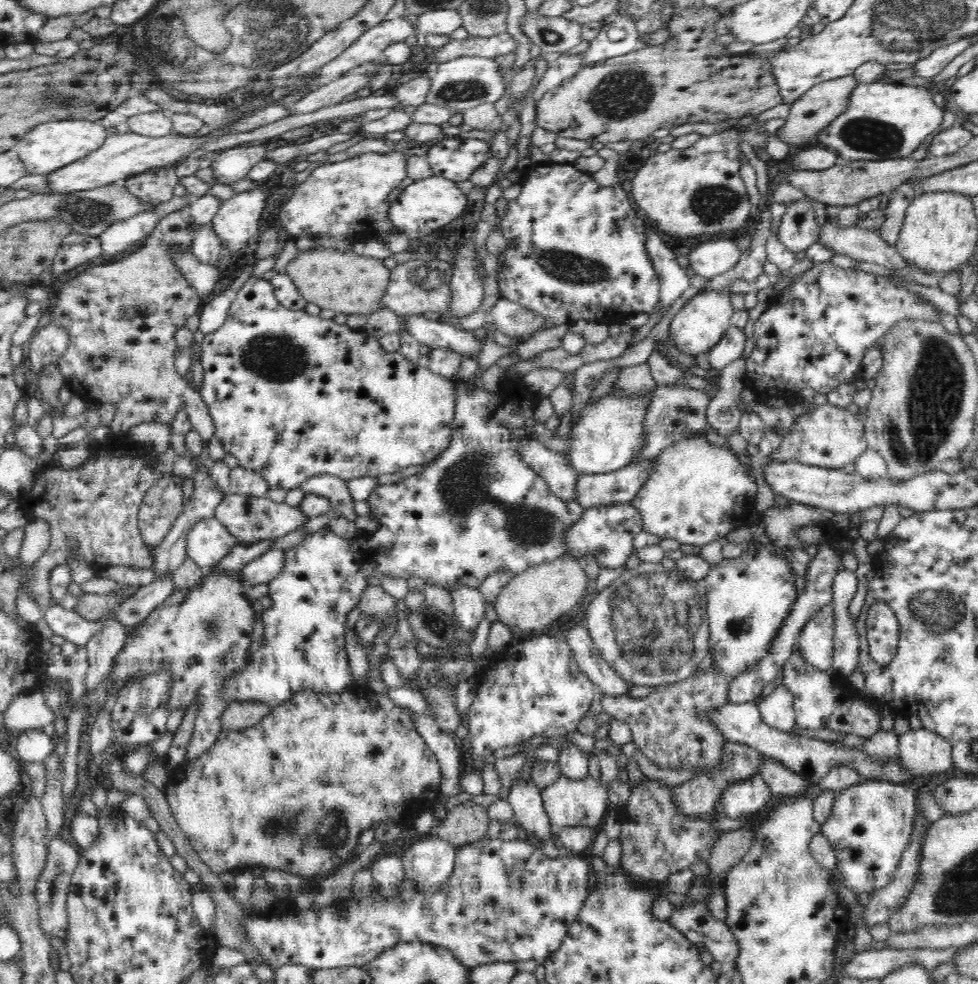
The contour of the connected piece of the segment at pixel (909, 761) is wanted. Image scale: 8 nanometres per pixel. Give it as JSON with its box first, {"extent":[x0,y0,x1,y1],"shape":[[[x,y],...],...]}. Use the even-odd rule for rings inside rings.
{"extent":[898,728,952,778],"shape":[[[924,728],[909,729],[899,736],[898,757],[914,778],[946,773],[952,768],[952,743]]]}

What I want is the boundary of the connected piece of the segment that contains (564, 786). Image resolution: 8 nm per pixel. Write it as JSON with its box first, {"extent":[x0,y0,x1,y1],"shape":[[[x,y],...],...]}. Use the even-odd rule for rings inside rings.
{"extent":[540,773,608,830],"shape":[[[589,773],[586,781],[569,780],[566,776],[561,775],[552,786],[540,789],[540,794],[551,826],[556,830],[561,829],[563,826],[598,828],[603,824],[608,813],[608,788],[602,786],[601,780],[596,780]]]}

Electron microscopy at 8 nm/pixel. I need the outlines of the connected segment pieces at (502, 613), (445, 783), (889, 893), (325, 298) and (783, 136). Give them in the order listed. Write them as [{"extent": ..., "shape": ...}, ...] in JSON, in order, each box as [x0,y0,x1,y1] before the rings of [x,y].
[{"extent":[493,553,590,634],"shape":[[[566,553],[552,562],[544,562],[540,566],[529,567],[523,574],[518,574],[508,582],[493,603],[497,620],[508,624],[514,630],[525,634],[538,632],[539,629],[564,618],[573,606],[576,606],[586,587],[590,586],[590,578],[584,570],[582,560],[571,558]]]},{"extent":[414,714,467,799],"shape":[[[414,714],[414,725],[416,731],[424,738],[424,742],[435,752],[438,762],[441,766],[441,793],[447,794],[448,799],[461,792],[460,780],[462,780],[464,772],[467,770],[466,761],[463,760],[460,753],[458,753],[458,746],[454,738],[450,734],[442,731],[440,725],[436,721],[425,714]]]},{"extent":[863,811,931,930],"shape":[[[921,811],[915,812],[913,831],[908,846],[902,853],[898,866],[893,870],[892,880],[876,892],[871,894],[871,899],[864,907],[863,920],[870,930],[871,926],[882,924],[896,914],[902,904],[906,902],[910,890],[918,882],[918,870],[920,870],[920,850],[924,842],[924,834],[931,824],[926,821]]]},{"extent":[284,246,390,316],"shape":[[[326,246],[299,250],[297,255],[284,267],[286,273],[299,288],[300,294],[307,301],[322,309],[332,309],[336,314],[367,316],[384,307],[382,296],[390,280],[390,269],[382,259],[360,256],[354,251],[340,250]]]},{"extent":[775,75,859,148],"shape":[[[852,75],[828,80],[809,89],[801,98],[791,104],[784,125],[775,134],[788,146],[789,144],[798,148],[814,146],[817,142],[817,134],[826,130],[829,124],[850,106],[850,94],[854,92],[854,88],[858,84],[859,82]]]}]

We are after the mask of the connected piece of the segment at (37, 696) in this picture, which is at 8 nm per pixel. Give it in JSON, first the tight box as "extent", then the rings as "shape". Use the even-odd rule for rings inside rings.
{"extent":[3,689,54,738],"shape":[[[34,689],[8,704],[4,713],[3,733],[12,738],[26,730],[41,729],[51,722],[54,722],[54,712],[46,705],[42,691]]]}

